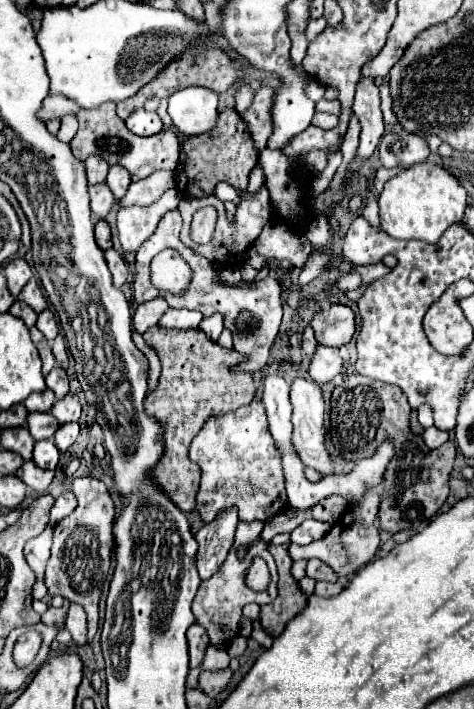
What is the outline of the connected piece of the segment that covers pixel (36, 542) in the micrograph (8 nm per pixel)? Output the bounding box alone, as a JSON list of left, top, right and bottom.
[24,524,52,580]

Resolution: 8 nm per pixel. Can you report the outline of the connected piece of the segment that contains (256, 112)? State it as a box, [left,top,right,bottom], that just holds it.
[242,88,274,152]

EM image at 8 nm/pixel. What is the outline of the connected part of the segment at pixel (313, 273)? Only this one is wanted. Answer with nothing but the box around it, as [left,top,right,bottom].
[298,254,332,286]

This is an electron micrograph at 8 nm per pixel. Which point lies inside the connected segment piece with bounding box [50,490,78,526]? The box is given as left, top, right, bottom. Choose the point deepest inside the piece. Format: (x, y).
(65, 503)

